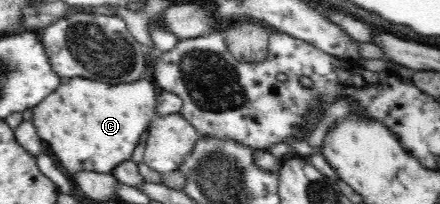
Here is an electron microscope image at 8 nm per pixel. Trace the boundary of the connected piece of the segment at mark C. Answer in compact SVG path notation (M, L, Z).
M73 77L71 81L63 83L57 89L57 93L48 95L35 107L32 107L32 122L41 141L53 150L52 157L67 178L71 179L75 173L91 171L103 174L112 174L117 165L123 161L131 161L132 154L137 147L141 135L147 131L149 122L154 118L157 105L157 93L159 89L151 79L139 79L135 83L115 83L85 79L84 77Z

